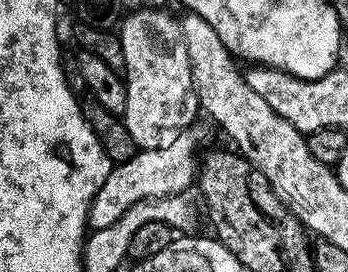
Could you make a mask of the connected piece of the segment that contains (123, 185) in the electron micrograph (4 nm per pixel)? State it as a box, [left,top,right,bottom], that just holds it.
[88,125,206,230]

